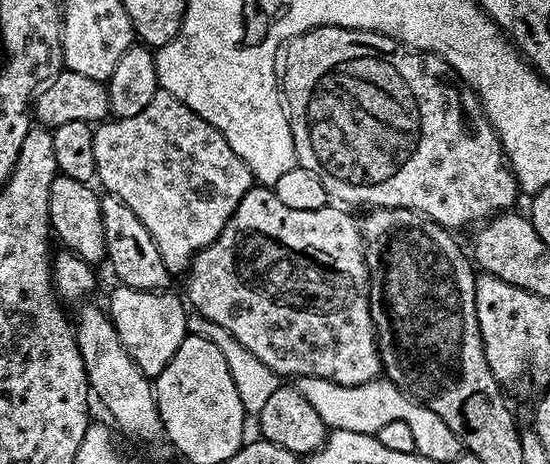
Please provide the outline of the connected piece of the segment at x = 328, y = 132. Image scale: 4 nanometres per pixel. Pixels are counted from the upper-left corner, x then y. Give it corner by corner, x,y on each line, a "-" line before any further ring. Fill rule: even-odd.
312,28
310,32
304,32
302,36
295,37
294,40
288,41
283,48
283,60
285,56
285,69
280,69
279,72
279,88
283,93
283,103
286,112
289,113
289,125
291,126
291,138
295,146
295,154
297,155
298,165
307,170
311,170
311,174
319,174
319,182
323,182
323,186
329,192
330,197
334,201
340,202
342,205
350,206
349,204
369,204
370,209
374,208
409,208
412,212
418,212
420,216
426,216
429,220
441,224
444,228
450,230
458,230
464,224
473,224
472,226
480,225
482,222
488,221
490,218
514,207
513,204
519,197
519,189
517,180
513,177
513,170
509,167
505,152
501,149
501,140
497,137
497,131
491,126
491,122
485,116
485,111
481,109
481,100
477,97
476,92
463,87
462,81
459,79
456,72
453,70
453,65
447,63
444,56
437,56
433,52
419,52
404,44
400,40
394,40
392,36
385,36
382,32
362,32
356,28

